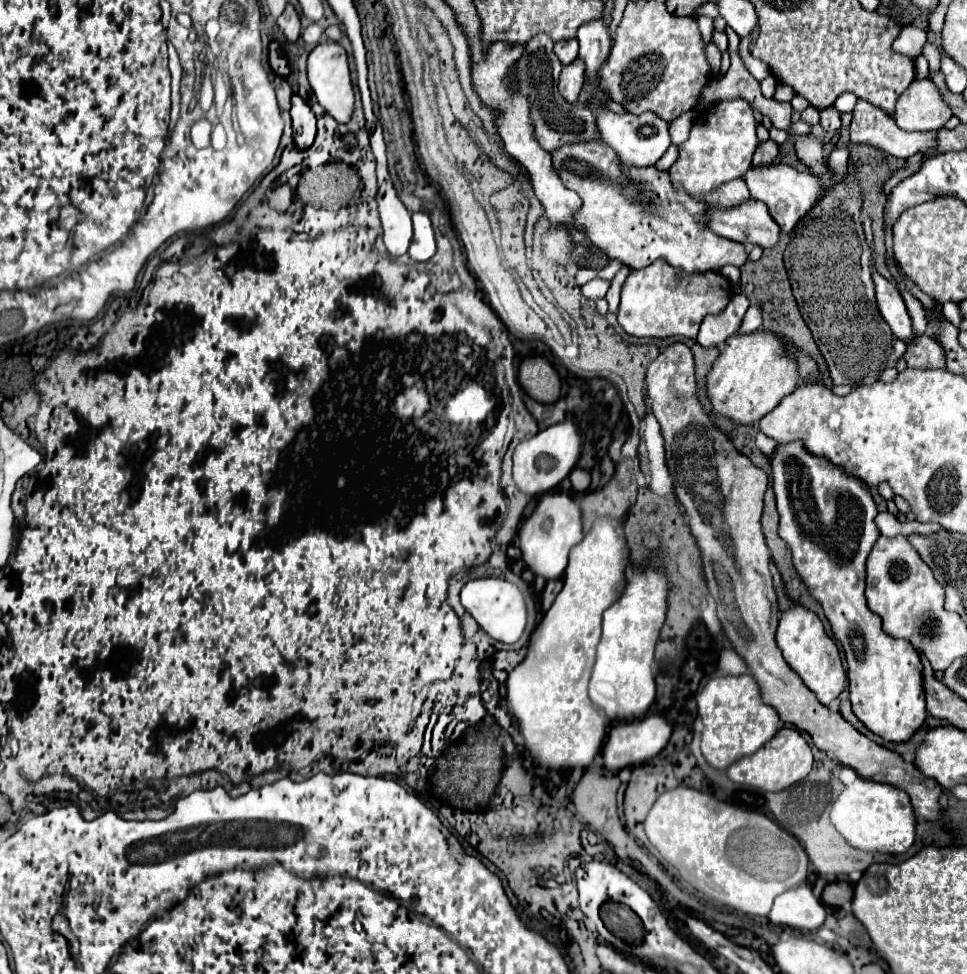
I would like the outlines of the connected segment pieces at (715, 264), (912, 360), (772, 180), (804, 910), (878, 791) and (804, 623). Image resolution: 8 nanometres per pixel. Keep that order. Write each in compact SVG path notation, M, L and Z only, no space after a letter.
M582 141L582 143L572 143L572 145L562 145L560 149L556 149L556 153L552 153L552 165L556 165L556 173L560 173L560 179L564 181L564 185L572 191L576 191L582 199L582 205L580 209L576 211L576 229L584 229L584 233L588 233L588 239L592 241L592 245L600 247L610 259L618 259L622 261L624 265L632 267L632 269L642 269L642 267L648 267L650 263L654 263L656 259L666 259L670 265L674 267L682 267L684 273L696 273L696 271L718 271L720 267L724 265L736 265L736 267L742 267L748 259L748 251L744 249L742 243L736 243L732 239L727 239L716 235L714 231L708 229L706 225L706 205L702 201L696 201L694 197L688 197L684 191L676 191L670 177L668 177L668 171L658 171L656 167L624 167L620 165L616 153L612 149L608 149L602 141Z
M916 337L908 343L904 361L910 369L942 369L944 351L932 337Z
M774 163L766 169L750 169L746 173L744 181L750 189L750 195L768 205L772 219L780 225L782 233L786 233L786 235L792 233L792 229L798 225L800 217L804 217L804 213L808 213L808 209L812 209L812 205L816 205L818 197L824 197L824 193L828 193L828 185L820 177L808 175L808 173L798 173L796 169L792 169L784 163Z
M800 885L796 889L778 895L768 915L768 919L776 925L786 925L804 931L814 931L822 927L824 917L826 913L822 901L814 897L810 887L806 885Z
M862 777L848 785L834 801L830 821L852 847L862 851L880 851L890 855L906 853L912 847L916 835L916 817L912 803L908 801L908 793L896 789L894 785L874 783Z
M802 605L790 607L780 613L780 623L776 631L776 643L786 659L786 663L802 677L802 681L808 685L810 691L816 693L818 701L828 705L832 699L836 699L844 685L846 685L846 673L842 667L840 651L836 643L826 635L822 621L818 615Z

